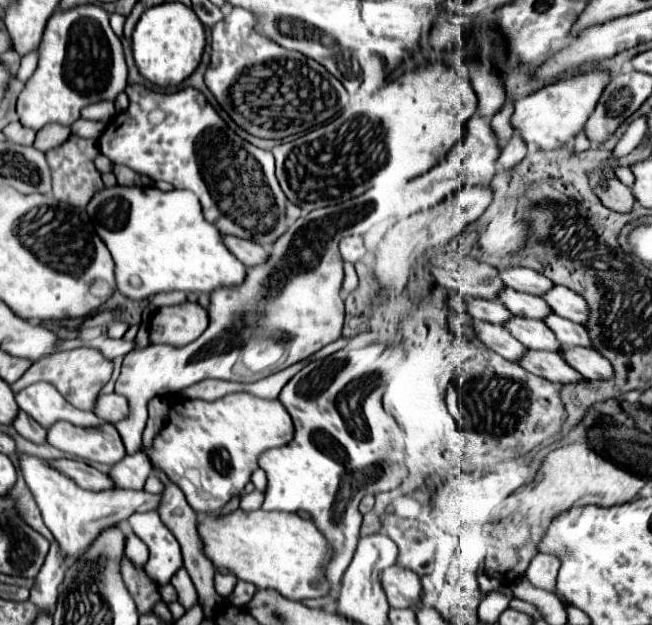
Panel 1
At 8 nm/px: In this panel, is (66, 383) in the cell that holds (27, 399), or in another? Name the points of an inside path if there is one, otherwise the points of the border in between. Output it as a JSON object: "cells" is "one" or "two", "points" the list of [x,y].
{"cells":"two","points":[[20,390],[36,382],[46,381],[55,386],[58,392],[72,406],[95,413]]}

